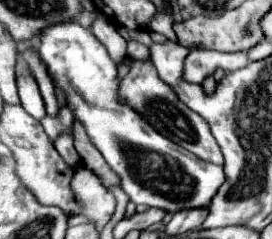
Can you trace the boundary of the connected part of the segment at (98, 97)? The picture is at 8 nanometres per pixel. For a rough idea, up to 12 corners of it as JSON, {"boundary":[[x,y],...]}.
{"boundary":[[78,22],[38,56],[134,204],[210,206],[222,166],[120,100],[116,64]]}

